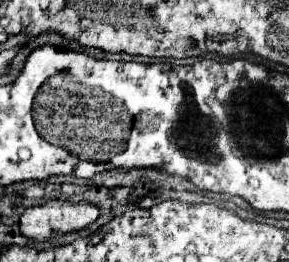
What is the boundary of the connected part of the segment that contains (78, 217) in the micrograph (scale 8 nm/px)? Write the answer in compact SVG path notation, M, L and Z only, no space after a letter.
M48 201L40 207L30 207L20 217L20 233L32 241L48 241L50 233L72 233L92 225L98 219L98 207L90 203Z

